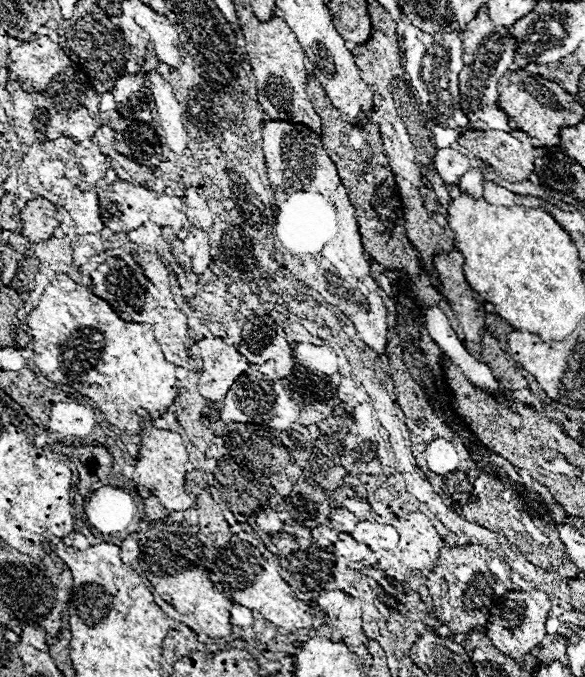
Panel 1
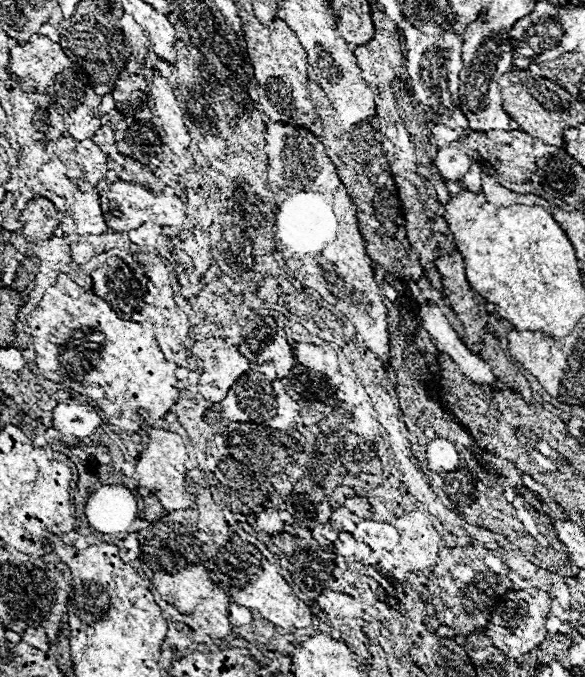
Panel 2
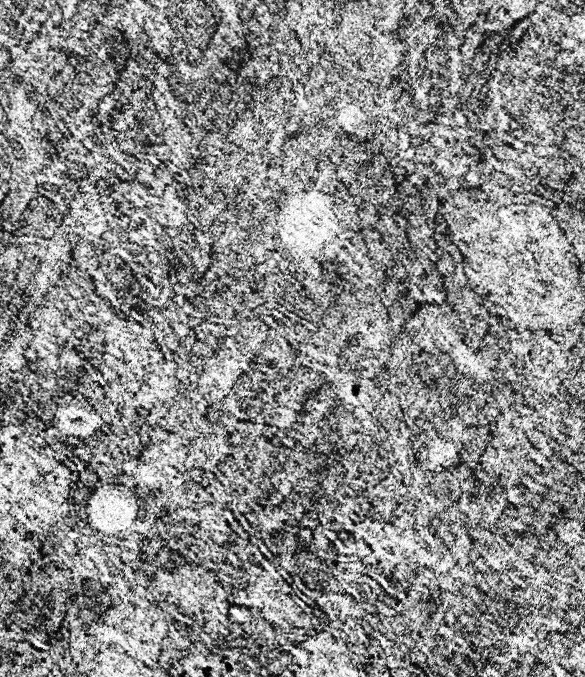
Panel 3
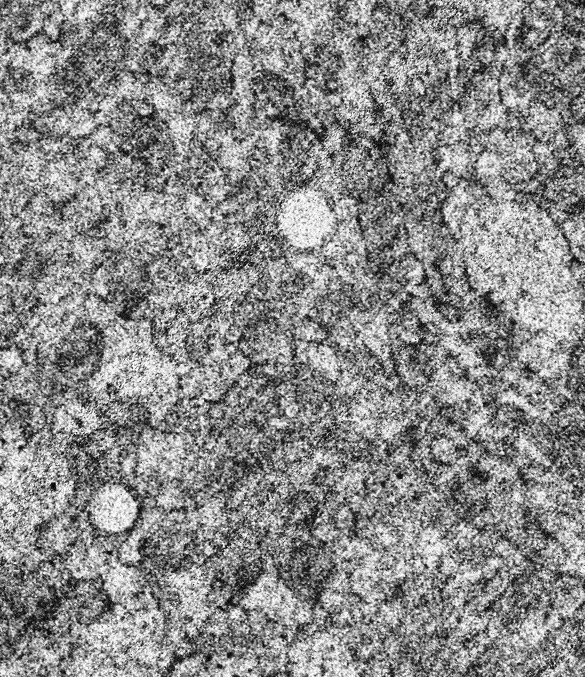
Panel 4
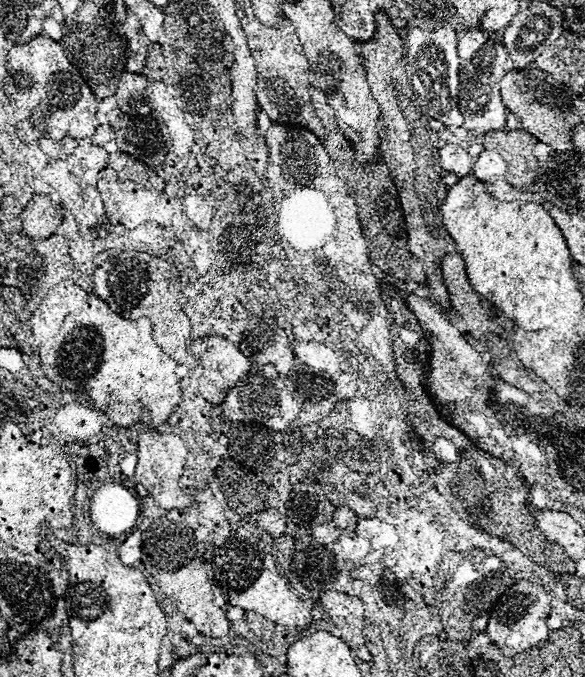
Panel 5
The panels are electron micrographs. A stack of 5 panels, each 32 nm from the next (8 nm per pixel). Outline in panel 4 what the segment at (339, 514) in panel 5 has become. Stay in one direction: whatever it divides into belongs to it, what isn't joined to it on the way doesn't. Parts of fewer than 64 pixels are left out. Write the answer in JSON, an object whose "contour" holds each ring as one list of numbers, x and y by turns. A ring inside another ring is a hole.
{"contour":[[340,506,332,516,332,522,336,524,338,530,354,530,356,520,358,520,358,516,348,506]]}

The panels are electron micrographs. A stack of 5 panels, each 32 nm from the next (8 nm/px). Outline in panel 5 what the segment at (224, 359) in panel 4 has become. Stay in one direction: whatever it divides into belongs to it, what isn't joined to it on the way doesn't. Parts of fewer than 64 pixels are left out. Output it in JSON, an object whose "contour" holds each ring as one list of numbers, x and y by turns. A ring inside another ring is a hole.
{"contour":[[198,338,190,350,198,354,204,364,200,380,200,394,212,406,220,406,228,390,250,370,250,360,240,348,224,338]]}

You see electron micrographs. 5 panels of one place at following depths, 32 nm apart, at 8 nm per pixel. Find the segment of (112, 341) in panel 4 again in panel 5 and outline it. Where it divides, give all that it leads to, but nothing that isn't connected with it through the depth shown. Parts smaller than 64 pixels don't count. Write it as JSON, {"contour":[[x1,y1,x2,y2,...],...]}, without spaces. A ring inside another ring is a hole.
{"contour":[[66,280,50,288,38,310,34,310,34,314,30,316,30,328,40,352,40,368,44,376,68,392,80,392,88,396,114,424,124,428,134,426,138,418,148,412,152,418,152,426,158,426,166,422,176,406,180,406,182,390,176,376,178,362,168,358,154,342,150,318,118,318,100,298,86,294,80,286]]}

